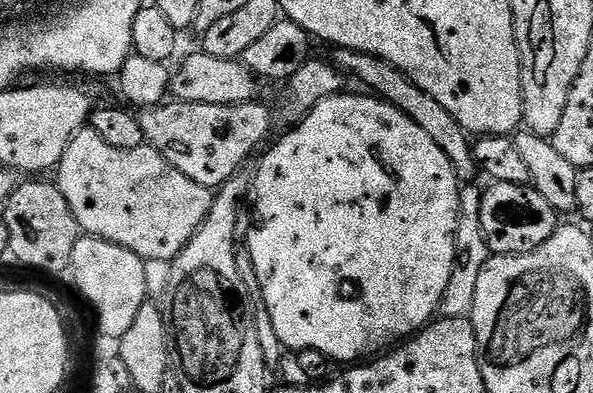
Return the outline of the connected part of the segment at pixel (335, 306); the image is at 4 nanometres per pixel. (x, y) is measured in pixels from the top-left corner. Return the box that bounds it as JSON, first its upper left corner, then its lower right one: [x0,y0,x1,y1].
[247,91,461,363]

